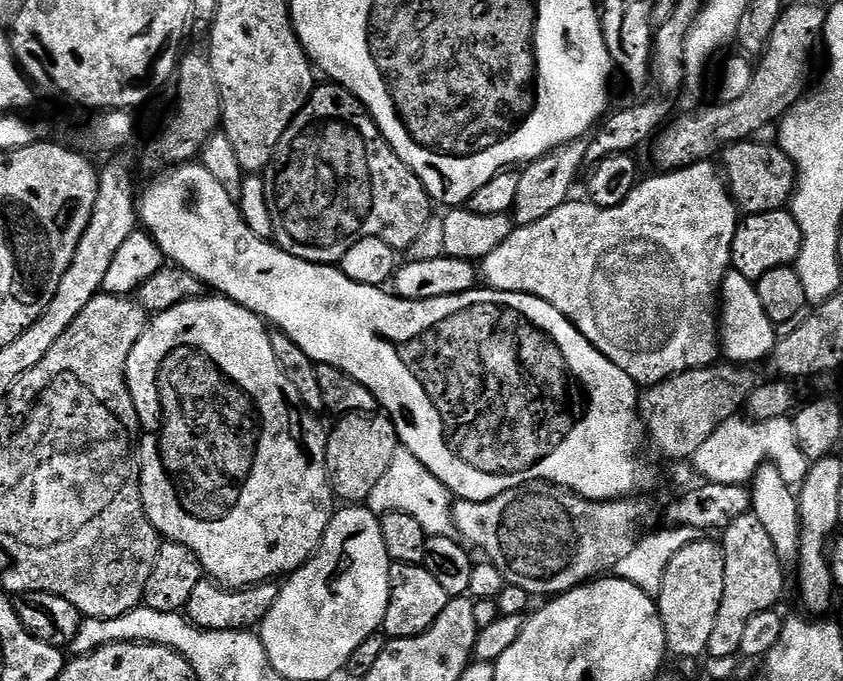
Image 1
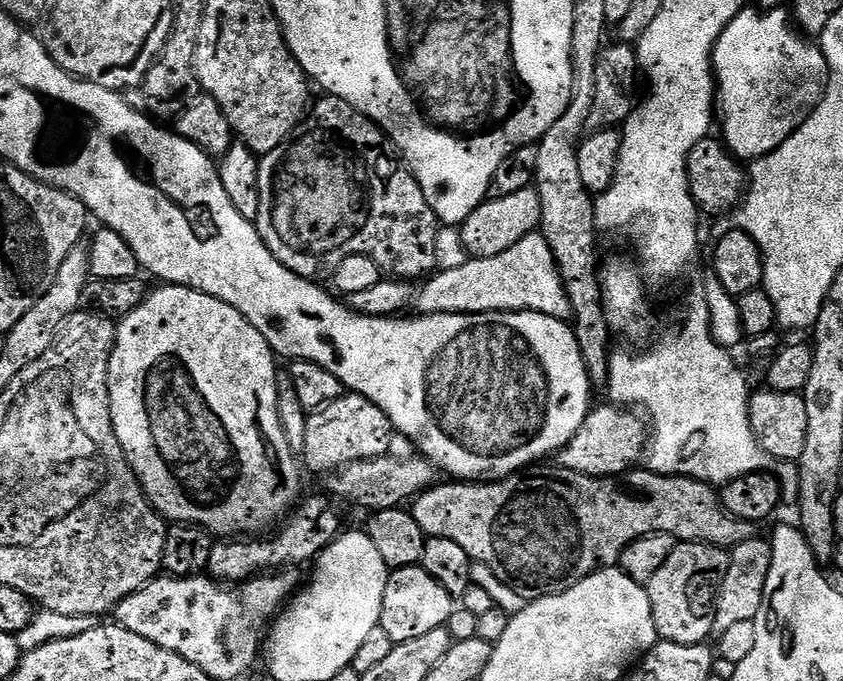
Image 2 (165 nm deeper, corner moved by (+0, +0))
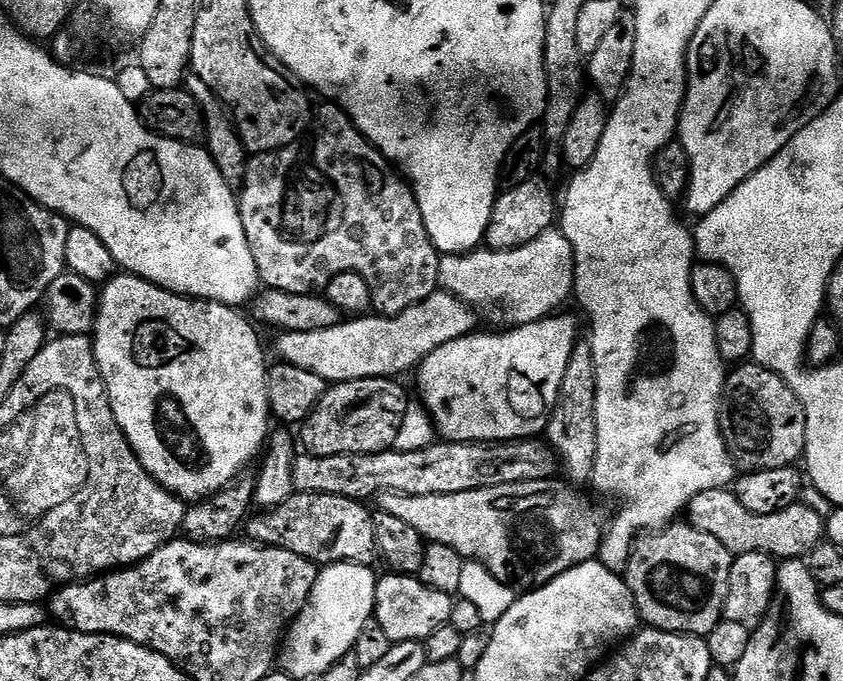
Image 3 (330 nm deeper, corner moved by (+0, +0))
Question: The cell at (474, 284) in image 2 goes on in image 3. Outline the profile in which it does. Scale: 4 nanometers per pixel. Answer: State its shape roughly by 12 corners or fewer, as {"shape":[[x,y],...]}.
{"shape":[[437,290],[397,316],[277,335],[325,382],[400,378],[477,327]]}

